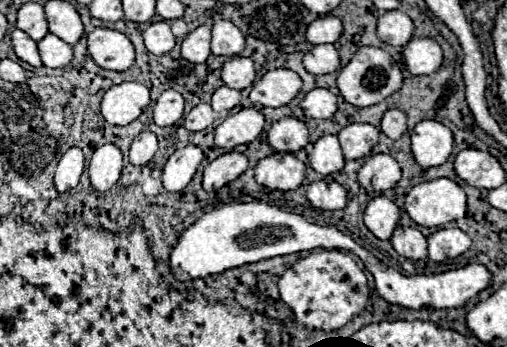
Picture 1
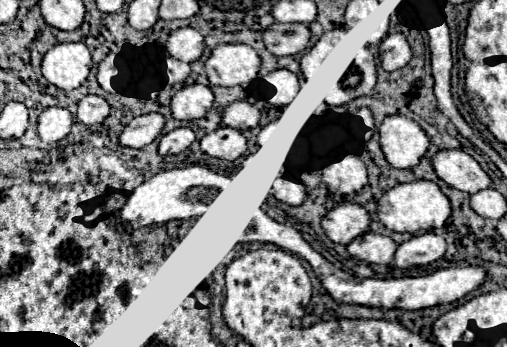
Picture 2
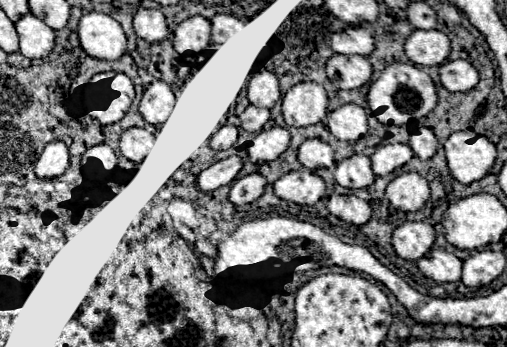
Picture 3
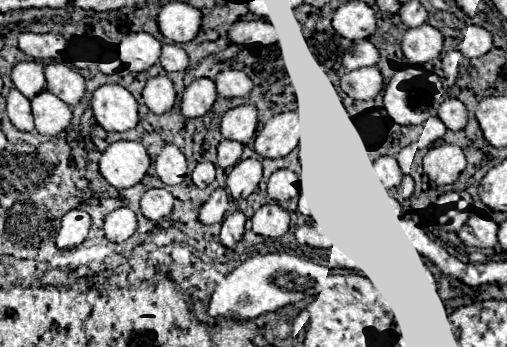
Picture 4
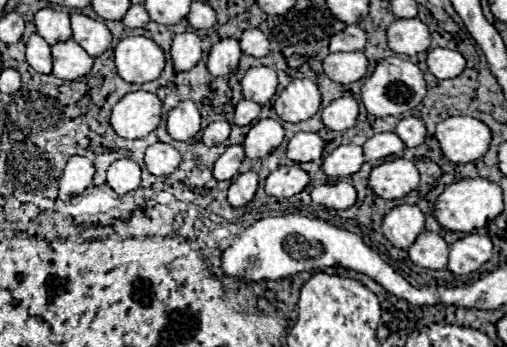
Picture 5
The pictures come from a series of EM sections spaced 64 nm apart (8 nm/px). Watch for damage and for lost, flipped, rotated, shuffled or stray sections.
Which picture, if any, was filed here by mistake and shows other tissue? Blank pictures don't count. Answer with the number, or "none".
none

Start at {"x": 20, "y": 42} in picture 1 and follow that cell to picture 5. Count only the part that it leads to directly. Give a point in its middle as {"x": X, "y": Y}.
{"x": 38, "y": 52}

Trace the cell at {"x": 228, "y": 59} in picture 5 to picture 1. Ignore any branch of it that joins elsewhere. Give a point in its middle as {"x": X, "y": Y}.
{"x": 196, "y": 47}

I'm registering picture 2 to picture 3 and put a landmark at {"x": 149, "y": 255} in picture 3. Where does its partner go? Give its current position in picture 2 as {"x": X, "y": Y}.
{"x": 68, "y": 202}

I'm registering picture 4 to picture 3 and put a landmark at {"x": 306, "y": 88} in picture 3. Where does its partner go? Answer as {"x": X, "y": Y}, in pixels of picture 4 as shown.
{"x": 282, "y": 118}

